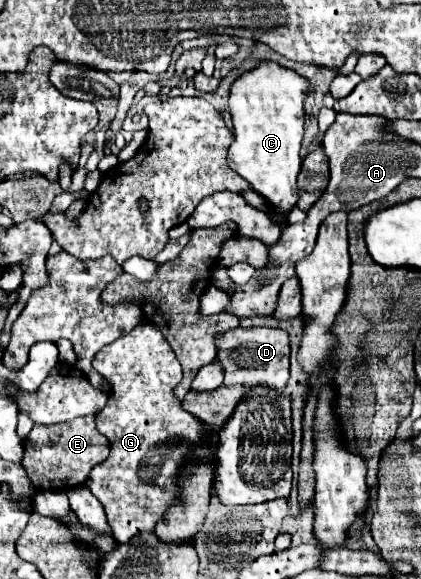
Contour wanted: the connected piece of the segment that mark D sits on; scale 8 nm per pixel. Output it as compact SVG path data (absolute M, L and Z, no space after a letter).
M238 327L216 337L218 359L224 365L224 385L244 385L250 387L256 381L272 385L274 389L284 389L290 377L290 337L282 329L268 327Z

